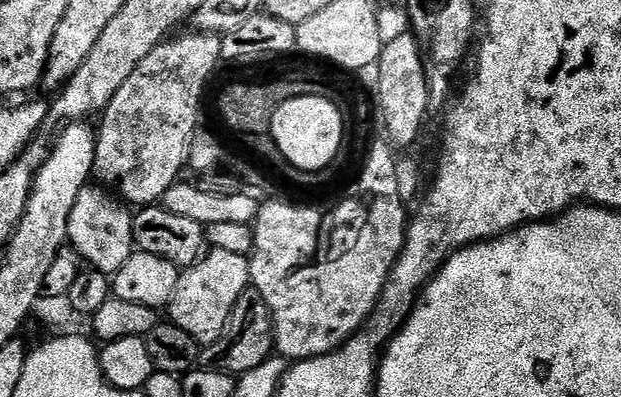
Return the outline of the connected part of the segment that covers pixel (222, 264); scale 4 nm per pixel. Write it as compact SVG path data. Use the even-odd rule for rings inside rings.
M210 249L197 259L194 266L181 270L179 284L175 284L175 296L171 296L167 307L168 321L183 328L183 332L187 332L187 336L194 338L203 348L215 344L215 340L223 336L223 328L227 328L231 308L235 308L239 296L243 296L250 286L246 255Z

